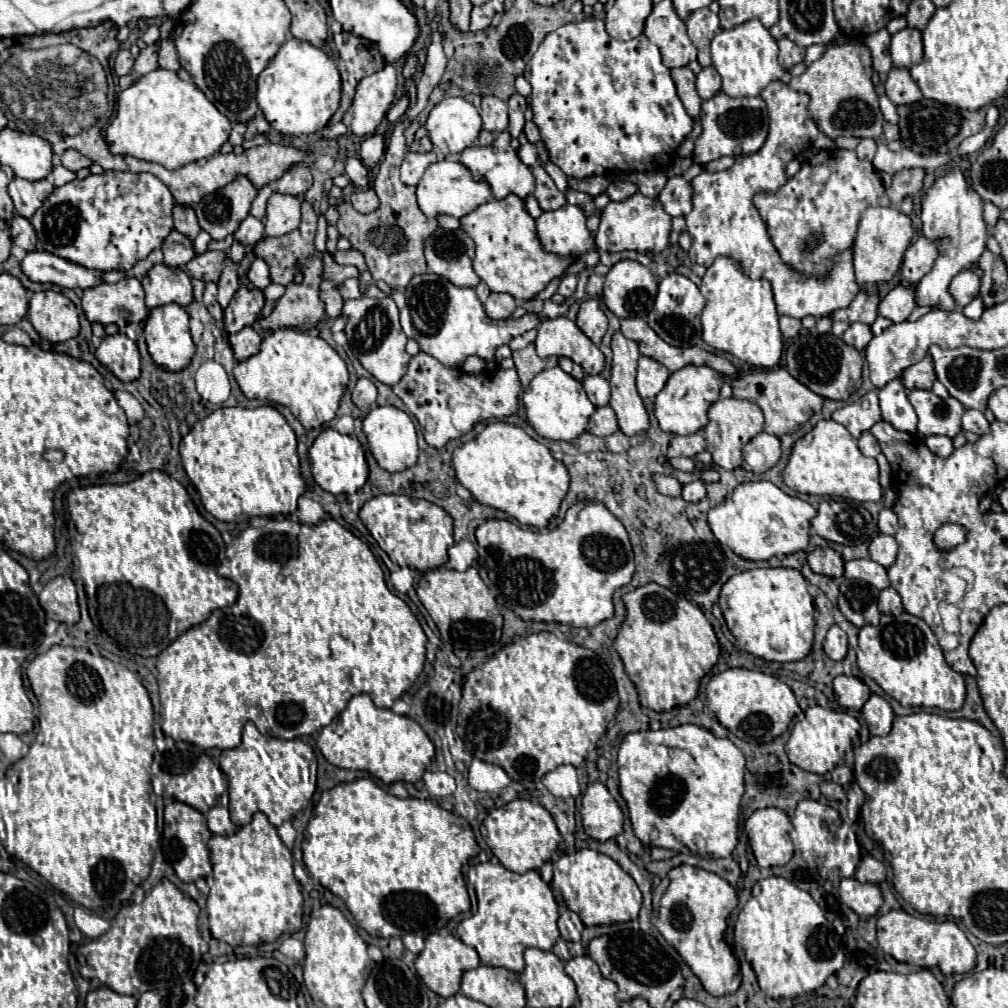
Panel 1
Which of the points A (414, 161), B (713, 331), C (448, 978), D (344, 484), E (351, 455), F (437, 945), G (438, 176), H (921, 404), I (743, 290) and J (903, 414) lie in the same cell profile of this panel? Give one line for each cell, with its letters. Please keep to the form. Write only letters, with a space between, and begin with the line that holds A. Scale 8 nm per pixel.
A
B I
C F
D E
G
H
J

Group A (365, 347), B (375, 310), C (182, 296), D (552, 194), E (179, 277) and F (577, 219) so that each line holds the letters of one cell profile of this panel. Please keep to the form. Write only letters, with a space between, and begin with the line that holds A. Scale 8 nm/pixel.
A B
C E
D
F

